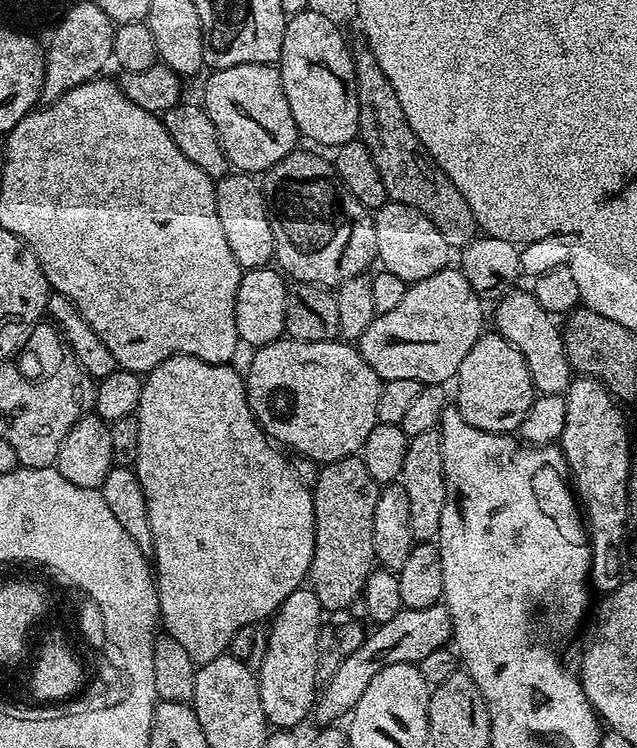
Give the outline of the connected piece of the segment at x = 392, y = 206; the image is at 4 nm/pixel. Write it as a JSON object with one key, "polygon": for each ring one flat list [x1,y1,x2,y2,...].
{"polygon":[[388,200,375,209,374,234,376,235,376,259,379,267,385,272,402,278,408,285,416,284,422,278,430,278,430,274,438,274,449,267,448,240,445,233,422,210,414,210,414,206,406,206,402,202]]}

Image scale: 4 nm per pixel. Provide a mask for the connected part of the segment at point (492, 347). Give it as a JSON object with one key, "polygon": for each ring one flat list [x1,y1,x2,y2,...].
{"polygon":[[495,330,485,331,478,342,470,346,470,354,462,358,462,366,456,371,455,384,454,407,470,426,485,432,515,433,538,395,532,386,526,358]]}

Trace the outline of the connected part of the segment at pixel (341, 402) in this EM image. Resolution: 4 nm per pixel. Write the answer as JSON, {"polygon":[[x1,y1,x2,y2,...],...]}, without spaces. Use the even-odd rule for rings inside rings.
{"polygon":[[281,338,257,347,251,354,252,361,248,364,248,372,246,371,248,405,269,438,285,449,293,448,298,455,313,460,316,466,332,464,361,451,366,438,378,424,377,407,382,381,364,361,359,347,340,338,314,342],[279,392,288,392,292,399,285,416,279,416,272,409,272,403]]}

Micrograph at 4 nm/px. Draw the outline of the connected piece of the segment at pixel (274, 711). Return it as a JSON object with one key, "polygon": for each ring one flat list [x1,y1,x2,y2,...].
{"polygon":[[301,586,290,594,280,604,275,616,271,617,272,629,268,632,268,645,264,648,264,657,258,667,258,679,260,682,260,697,262,698,262,710,269,725,276,730,292,730,295,724,300,724,304,719,309,719,314,705,318,699,318,681,315,674,317,665,317,641,322,625,322,609,318,598,313,594,311,587]]}

